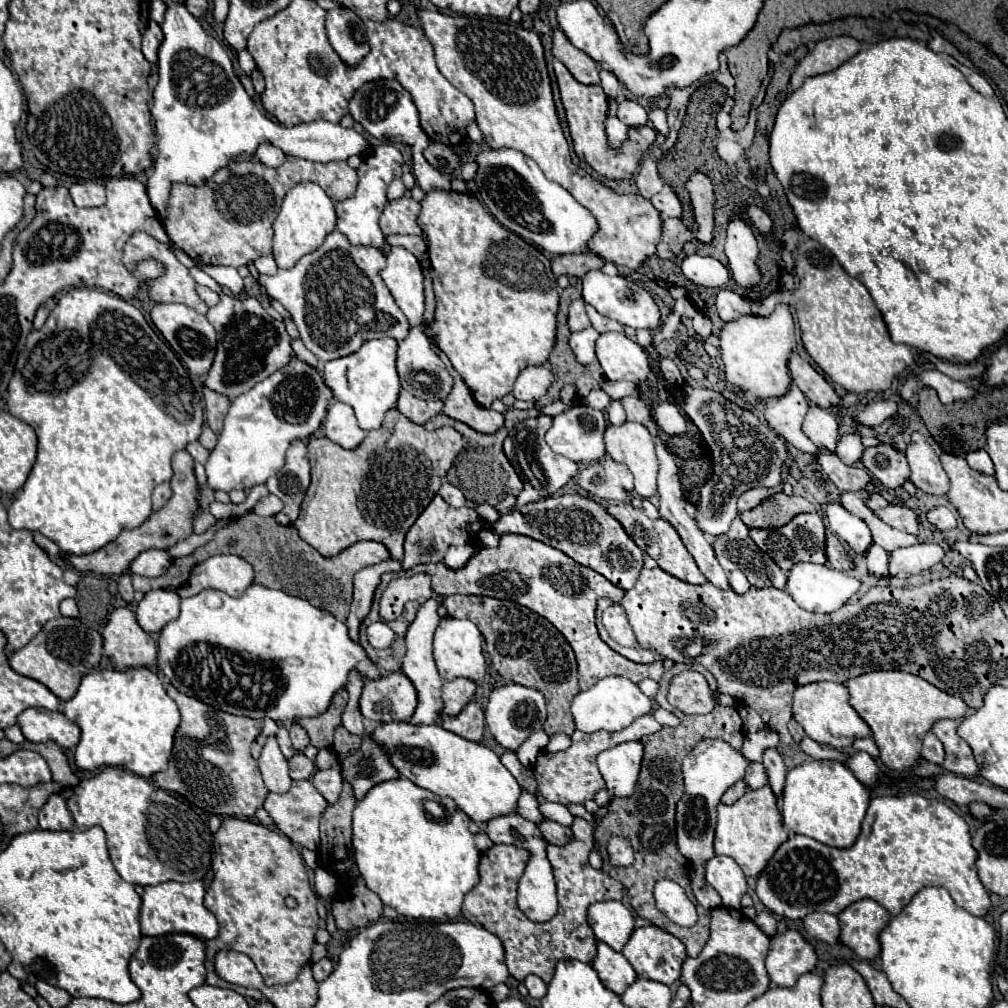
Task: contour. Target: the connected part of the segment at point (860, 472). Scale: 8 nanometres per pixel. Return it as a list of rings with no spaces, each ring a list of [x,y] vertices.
[[[819,452],[819,462],[823,466],[823,472],[839,492],[865,490],[869,484],[869,474],[865,472],[865,468],[843,464],[833,452]]]

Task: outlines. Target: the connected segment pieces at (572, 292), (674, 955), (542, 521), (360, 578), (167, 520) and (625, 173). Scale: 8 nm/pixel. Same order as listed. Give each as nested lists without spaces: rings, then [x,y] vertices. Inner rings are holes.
[[[567,286],[561,294],[561,304],[559,304],[559,314],[557,314],[557,342],[555,342],[553,352],[549,356],[549,364],[555,374],[555,382],[551,384],[547,394],[539,400],[543,404],[551,404],[551,402],[559,400],[559,390],[569,382],[575,384],[579,388],[579,396],[585,398],[593,388],[599,388],[597,384],[603,378],[601,372],[595,372],[593,364],[583,366],[581,362],[577,362],[573,350],[569,348],[571,332],[567,326],[567,308],[579,296],[581,294],[573,286]]]
[[[657,926],[635,928],[635,932],[631,934],[629,942],[623,948],[623,956],[629,960],[629,964],[633,966],[633,970],[637,972],[639,978],[655,980],[655,982],[661,982],[661,984],[667,984],[667,986],[673,984],[679,978],[681,964],[687,958],[683,942],[677,940],[675,936],[667,934],[665,930],[657,928]]]
[[[565,494],[565,496],[549,496],[543,500],[529,502],[513,512],[501,514],[501,518],[491,524],[491,530],[497,536],[515,532],[525,534],[535,540],[541,540],[567,556],[571,556],[581,566],[593,568],[609,582],[619,586],[621,590],[631,590],[639,578],[643,568],[643,552],[637,544],[625,534],[623,526],[597,502],[583,498],[579,494]]]
[[[389,558],[389,560],[383,560],[375,566],[367,566],[367,568],[359,570],[353,578],[353,602],[351,602],[351,612],[347,618],[349,636],[353,640],[359,638],[359,624],[369,614],[373,592],[379,586],[381,576],[385,572],[401,572],[401,562]]]
[[[179,450],[173,460],[173,478],[171,478],[171,490],[173,496],[167,500],[167,504],[159,510],[153,512],[139,528],[133,530],[123,530],[119,534],[119,538],[115,538],[115,542],[109,542],[107,546],[103,546],[97,552],[85,554],[85,556],[73,556],[73,554],[65,554],[61,556],[63,562],[67,562],[71,568],[81,570],[81,572],[95,572],[95,574],[117,574],[121,576],[129,564],[145,550],[151,548],[159,548],[159,550],[169,550],[173,544],[177,544],[179,540],[187,538],[189,534],[193,534],[193,518],[195,512],[199,510],[199,502],[197,502],[197,480],[195,480],[195,472],[193,472],[193,458],[187,450]]]
[[[557,58],[553,60],[553,70],[555,70],[555,76],[557,76],[559,94],[561,94],[561,102],[563,102],[563,108],[565,108],[565,116],[567,116],[567,124],[569,124],[569,134],[573,138],[573,150],[575,150],[577,158],[581,162],[587,162],[601,176],[607,176],[607,178],[613,178],[613,180],[631,178],[633,172],[639,166],[639,160],[641,160],[643,152],[657,138],[655,130],[649,128],[649,126],[629,128],[629,140],[619,150],[611,150],[607,146],[607,138],[605,138],[607,96],[603,94],[603,88],[601,86],[579,84],[575,78],[571,78],[571,72]]]

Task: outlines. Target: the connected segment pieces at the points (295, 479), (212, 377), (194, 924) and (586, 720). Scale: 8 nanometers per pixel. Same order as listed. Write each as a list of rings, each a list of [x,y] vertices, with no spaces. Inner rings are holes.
[[[301,440],[291,442],[287,450],[287,462],[285,466],[267,480],[267,488],[271,494],[279,496],[285,502],[285,508],[275,514],[275,520],[281,526],[289,526],[297,520],[299,506],[303,502],[305,490],[309,486],[309,458],[307,458],[307,446]]]
[[[221,294],[219,304],[211,306],[207,320],[217,332],[217,352],[205,378],[205,386],[233,402],[239,394],[251,390],[257,382],[281,370],[295,356],[285,324],[275,322],[257,298],[233,298]]]
[[[195,880],[189,884],[181,882],[163,882],[157,886],[147,886],[143,894],[143,906],[141,906],[141,934],[143,936],[165,936],[173,932],[191,934],[199,940],[211,940],[217,936],[217,920],[215,916],[203,906],[205,886],[203,882]]]
[[[607,676],[599,680],[589,690],[579,692],[571,704],[571,714],[575,718],[577,730],[583,730],[583,732],[597,732],[597,730],[617,732],[627,728],[635,718],[649,714],[651,710],[653,710],[651,698],[645,696],[635,682],[623,676]]]

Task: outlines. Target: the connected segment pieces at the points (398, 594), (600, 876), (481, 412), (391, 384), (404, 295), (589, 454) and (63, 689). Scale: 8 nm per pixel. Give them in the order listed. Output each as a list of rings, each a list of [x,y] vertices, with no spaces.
[[[427,574],[397,578],[385,588],[379,602],[379,614],[385,622],[391,622],[401,616],[405,602],[415,600],[423,604],[429,598],[431,598],[431,580],[427,578]]]
[[[575,818],[571,830],[575,834],[575,840],[571,844],[547,846],[547,856],[553,866],[553,874],[559,888],[559,912],[551,920],[543,924],[531,922],[517,908],[517,882],[529,860],[529,852],[517,846],[499,844],[483,852],[479,862],[481,880],[465,896],[463,916],[473,924],[483,926],[503,942],[509,974],[519,982],[523,982],[529,974],[535,974],[545,984],[549,984],[555,964],[567,958],[577,958],[585,964],[591,964],[597,954],[597,940],[587,924],[587,908],[595,902],[623,898],[623,886],[609,874],[591,868],[591,864],[587,862],[589,852],[593,848],[593,824],[583,818]]]
[[[433,342],[433,350],[443,358],[443,362],[445,362],[445,366],[447,366],[449,374],[451,374],[453,380],[455,380],[455,386],[453,386],[451,394],[449,394],[447,400],[445,400],[443,412],[445,412],[449,418],[455,418],[455,420],[463,422],[463,424],[467,424],[469,428],[473,428],[473,430],[477,430],[477,432],[481,432],[481,434],[495,434],[495,432],[503,426],[503,422],[505,422],[503,414],[499,414],[499,412],[491,410],[491,408],[481,408],[481,406],[473,400],[473,396],[471,396],[469,388],[465,386],[463,378],[451,368],[451,362],[445,358],[445,354],[437,348],[435,342]]]
[[[379,338],[365,342],[355,354],[325,362],[323,368],[325,384],[333,390],[333,396],[339,402],[345,402],[355,410],[357,422],[363,430],[379,428],[387,410],[395,408],[397,404],[401,384],[395,370],[395,352],[397,342],[393,338]]]
[[[395,246],[387,254],[387,268],[381,270],[381,278],[387,284],[397,306],[407,316],[409,328],[423,324],[425,294],[419,260],[401,246]]]
[[[577,404],[553,418],[553,424],[545,434],[545,442],[555,454],[571,458],[573,462],[585,462],[585,464],[599,462],[605,456],[605,444],[603,444],[605,428],[607,428],[607,420],[601,410]]]
[[[61,616],[49,620],[43,626],[43,630],[25,648],[9,654],[9,666],[21,676],[41,682],[59,700],[67,702],[75,696],[81,678],[99,666],[101,650],[103,650],[103,640],[99,632],[87,628],[79,618]]]

